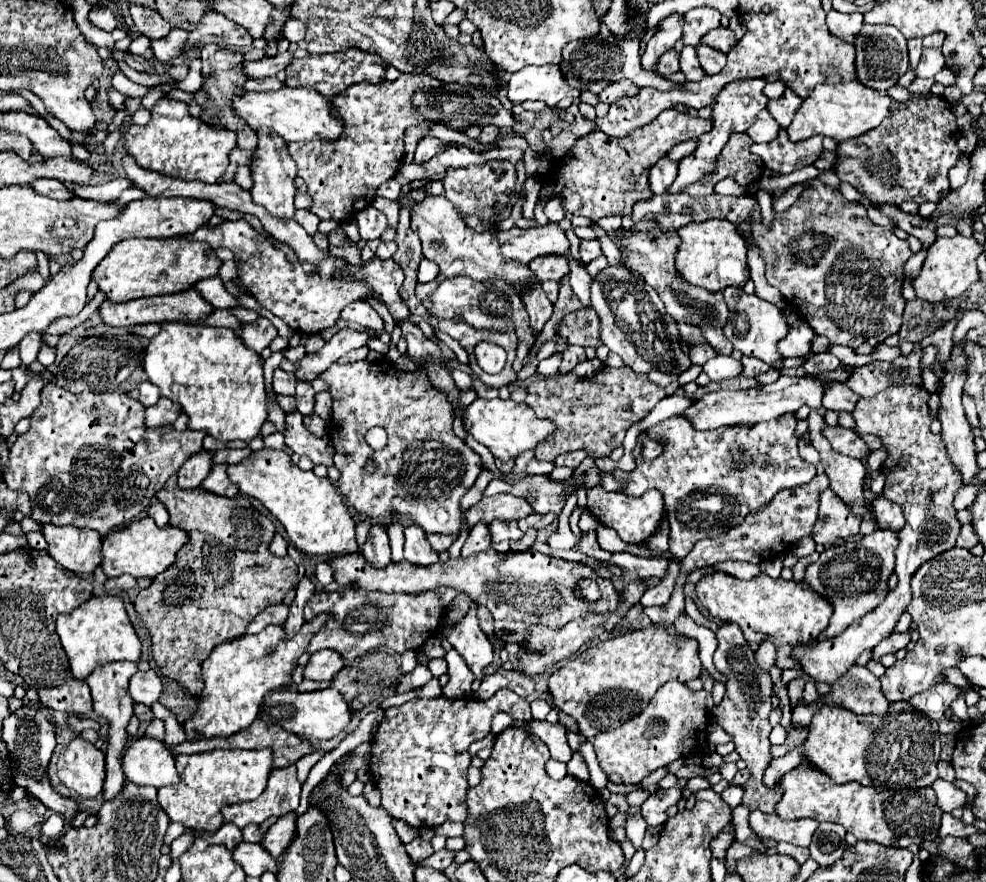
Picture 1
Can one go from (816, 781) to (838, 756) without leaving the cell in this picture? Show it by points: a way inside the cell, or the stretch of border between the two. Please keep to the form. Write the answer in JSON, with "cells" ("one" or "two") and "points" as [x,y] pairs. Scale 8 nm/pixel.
{"cells":"two","points":[[778,784],[785,773],[799,766],[802,760],[807,760],[815,769],[828,775],[835,783],[857,782],[865,787],[876,787],[882,790]]}

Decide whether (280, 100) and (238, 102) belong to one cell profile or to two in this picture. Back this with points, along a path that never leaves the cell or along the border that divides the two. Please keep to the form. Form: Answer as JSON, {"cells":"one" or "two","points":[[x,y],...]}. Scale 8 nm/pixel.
{"cells":"one","points":[[261,104],[240,104]]}

